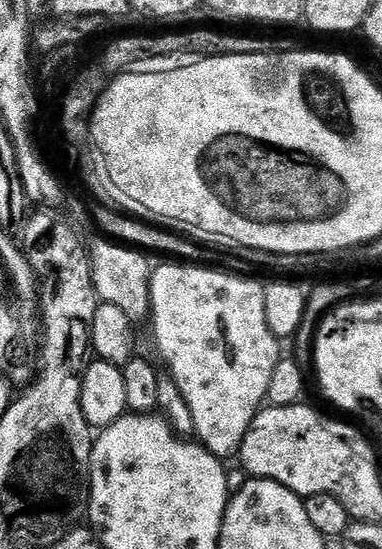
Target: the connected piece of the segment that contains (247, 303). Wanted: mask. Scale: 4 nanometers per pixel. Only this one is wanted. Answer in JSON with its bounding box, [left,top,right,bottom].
[150,261,283,461]

